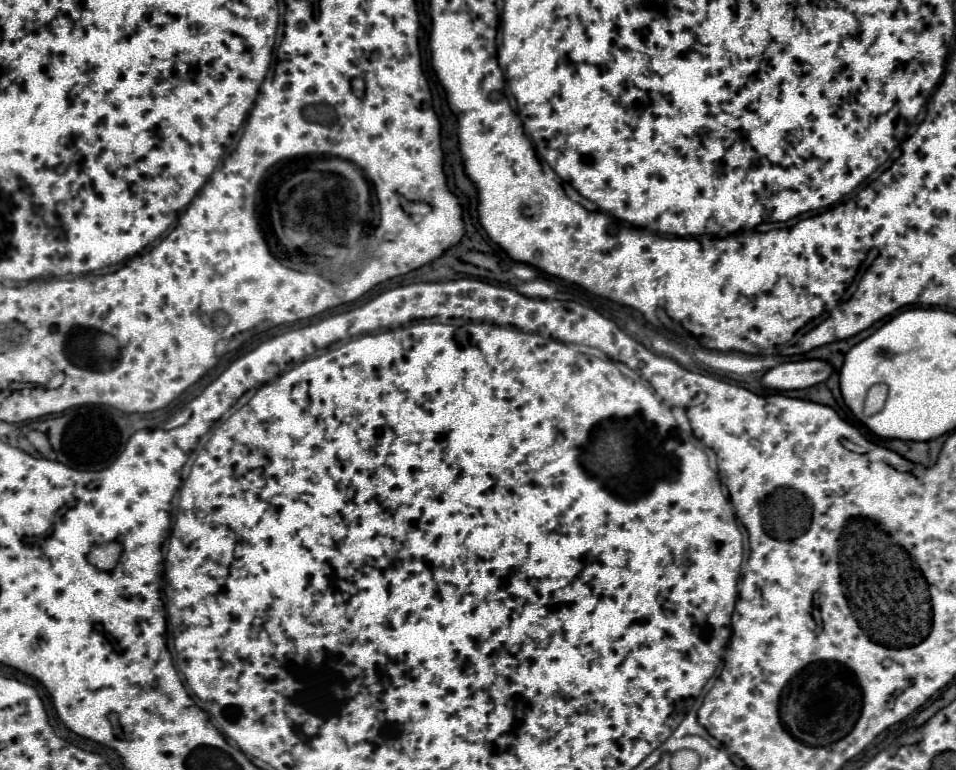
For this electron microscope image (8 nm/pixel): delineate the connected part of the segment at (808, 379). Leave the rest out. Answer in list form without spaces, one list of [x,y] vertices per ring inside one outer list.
[[[801,359],[781,363],[779,367],[769,369],[761,383],[769,389],[777,391],[791,391],[791,389],[805,389],[813,387],[815,383],[827,381],[833,373],[833,365],[823,359]]]

